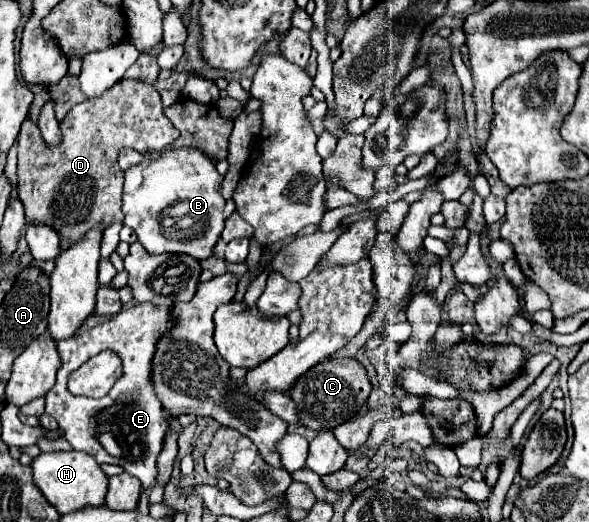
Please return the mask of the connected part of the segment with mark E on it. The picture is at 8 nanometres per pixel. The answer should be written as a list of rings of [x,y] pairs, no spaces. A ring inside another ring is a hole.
[[[148,302],[136,304],[132,308],[124,308],[110,320],[106,320],[100,326],[94,326],[92,330],[72,336],[68,340],[58,342],[58,354],[62,360],[62,366],[58,370],[56,386],[44,396],[46,398],[46,414],[50,414],[64,438],[72,444],[74,450],[88,452],[96,458],[98,464],[118,464],[128,474],[136,476],[144,488],[150,488],[150,504],[164,502],[164,486],[154,486],[156,476],[156,458],[162,450],[164,436],[168,434],[168,414],[164,412],[160,400],[156,398],[152,384],[150,384],[150,360],[154,354],[154,346],[158,336],[162,336],[170,328],[168,308],[156,308]],[[102,350],[114,350],[122,360],[123,373],[120,382],[114,384],[114,388],[100,400],[74,396],[68,392],[68,376],[70,372],[78,370],[84,362],[88,362],[92,356],[100,354]],[[112,434],[116,444],[120,446],[122,454],[112,456],[102,446],[100,436]]]

